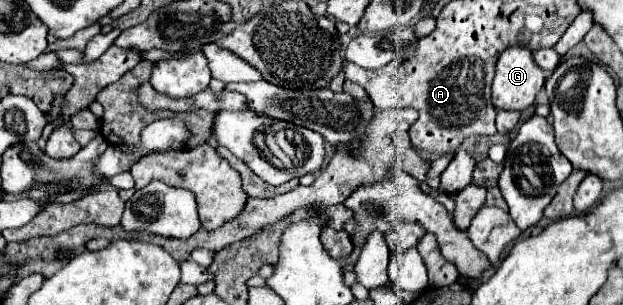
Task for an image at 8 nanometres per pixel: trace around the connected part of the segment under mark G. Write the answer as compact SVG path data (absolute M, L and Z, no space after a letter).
M523 46L507 48L497 62L491 100L499 110L525 110L545 84L543 70L535 64L533 52Z

